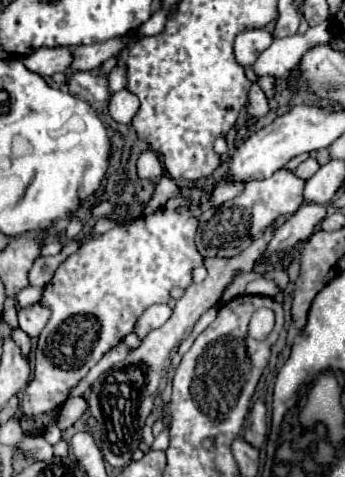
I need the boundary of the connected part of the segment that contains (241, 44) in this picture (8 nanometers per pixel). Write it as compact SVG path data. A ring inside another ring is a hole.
M250 30L250 32L242 32L236 36L234 42L234 58L240 66L252 66L256 62L256 58L272 44L272 34L268 34L266 30Z

